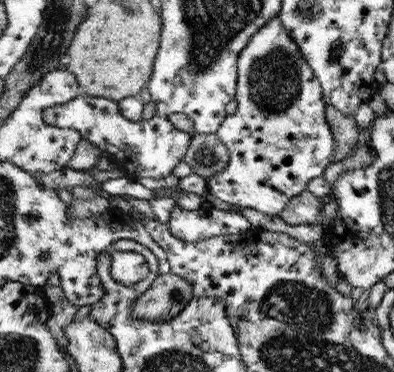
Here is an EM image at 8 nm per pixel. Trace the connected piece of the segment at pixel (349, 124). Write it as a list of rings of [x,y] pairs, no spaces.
[[[331,103],[326,104],[326,121],[329,122],[330,130],[334,132],[336,140],[336,154],[332,162],[343,160],[349,156],[353,145],[357,144],[358,125],[353,117],[348,117]]]

